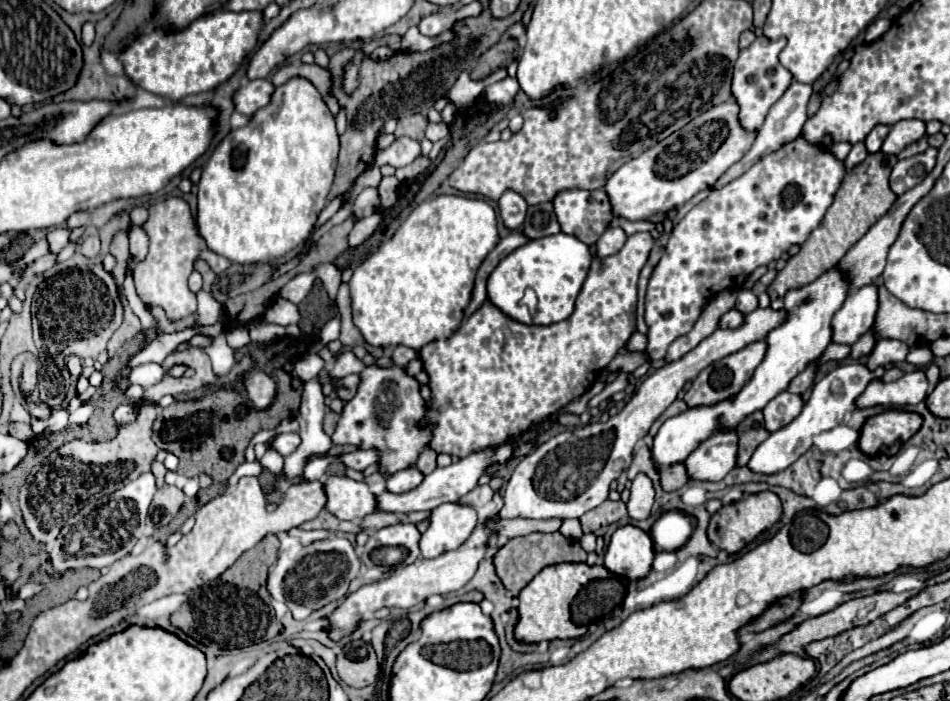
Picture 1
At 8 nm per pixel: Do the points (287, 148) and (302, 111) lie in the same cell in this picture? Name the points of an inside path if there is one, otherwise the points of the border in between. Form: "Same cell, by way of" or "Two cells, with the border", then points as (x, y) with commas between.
Same cell, by way of (294, 128)

